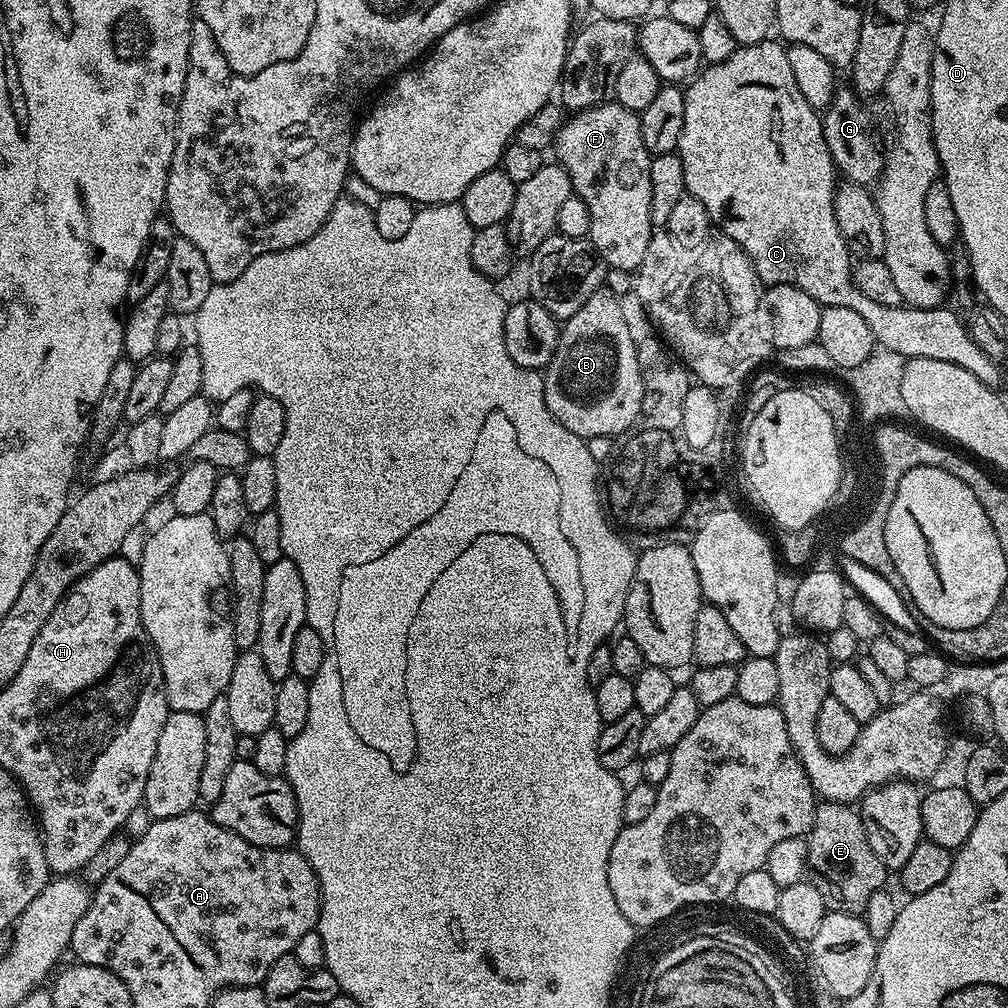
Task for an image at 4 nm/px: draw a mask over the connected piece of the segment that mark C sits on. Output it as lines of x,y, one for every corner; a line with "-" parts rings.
775,39
737,47
726,62
707,65
687,85
684,93
686,122
682,122
678,149
687,195
698,198
698,202
706,206
706,214
713,225
747,254
761,285
798,286
824,308
846,306
846,310
854,310
854,314
862,314
862,318
866,318
873,341
883,351
892,353
893,357
908,360
938,358
942,362
954,362
962,366
962,370
970,370
978,382
988,388
999,389
1001,365
983,352
966,324
964,328
963,322
947,306
891,308
870,302
870,298
866,298
866,294
856,287
854,260
842,238
842,230
838,230
838,218
834,218
838,173
826,146
822,116
802,96
787,58
788,48

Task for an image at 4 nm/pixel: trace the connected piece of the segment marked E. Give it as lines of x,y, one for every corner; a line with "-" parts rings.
817,803
816,817
806,839
808,867
815,883
820,885
829,912
863,913
870,897
885,887
884,879
890,872
878,854
870,850
859,811
847,804

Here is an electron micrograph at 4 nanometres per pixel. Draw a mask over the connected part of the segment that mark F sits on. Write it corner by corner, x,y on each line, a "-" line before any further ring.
605,102
587,108
585,112
569,115
563,121
554,143
555,159
570,174
572,191
590,206
590,230
587,239
609,269
635,273
646,258
646,246
654,234
650,218
650,162
653,155
642,142
642,126
637,113
626,110
615,102

